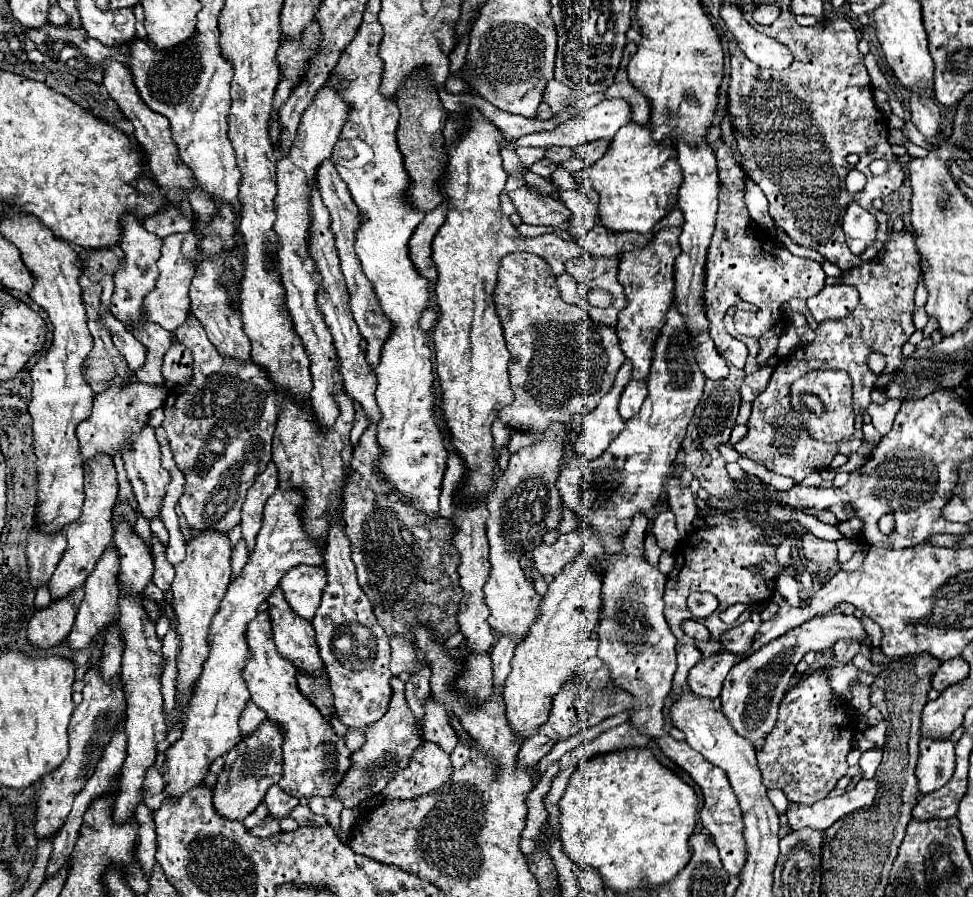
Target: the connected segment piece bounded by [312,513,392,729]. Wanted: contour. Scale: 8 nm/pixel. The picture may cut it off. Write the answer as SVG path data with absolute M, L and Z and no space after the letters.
M340 513L330 521L324 567L328 583L322 591L322 603L312 625L334 695L334 713L346 727L360 729L380 721L392 699L392 673L388 669L390 649L388 635L378 625L372 605L356 581L356 569L350 559L350 541L344 535L344 519Z

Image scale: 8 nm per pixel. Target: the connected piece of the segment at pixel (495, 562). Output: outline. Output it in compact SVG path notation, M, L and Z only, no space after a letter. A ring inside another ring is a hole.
M562 423L550 425L542 431L542 439L530 447L524 447L510 455L508 469L498 477L496 489L486 497L486 507L490 517L486 519L486 535L490 541L490 579L484 585L486 605L490 607L488 625L498 635L508 635L514 641L524 641L532 621L540 613L540 595L534 591L532 581L524 577L520 569L520 557L532 553L536 545L548 531L558 529L562 519L562 499L556 489L556 479L560 475L562 455L570 443L572 429Z

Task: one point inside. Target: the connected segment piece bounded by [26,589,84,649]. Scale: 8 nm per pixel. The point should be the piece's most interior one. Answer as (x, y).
(50, 626)

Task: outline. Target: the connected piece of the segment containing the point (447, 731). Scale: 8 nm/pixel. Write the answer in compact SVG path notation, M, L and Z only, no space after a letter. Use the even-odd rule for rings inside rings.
M428 699L426 703L426 717L424 717L424 739L440 745L444 753L452 753L458 745L458 737L454 729L448 723L448 715L444 711L444 705L436 703L434 699Z

